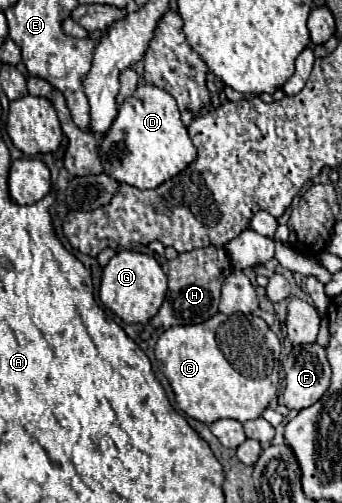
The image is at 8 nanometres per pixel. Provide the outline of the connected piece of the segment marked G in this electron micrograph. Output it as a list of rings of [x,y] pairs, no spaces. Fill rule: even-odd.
[[[117,251],[103,267],[99,299],[101,303],[119,315],[125,323],[147,323],[163,303],[167,293],[167,277],[153,255],[137,251]]]

